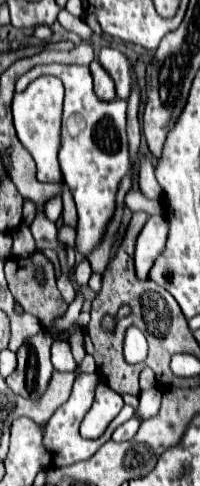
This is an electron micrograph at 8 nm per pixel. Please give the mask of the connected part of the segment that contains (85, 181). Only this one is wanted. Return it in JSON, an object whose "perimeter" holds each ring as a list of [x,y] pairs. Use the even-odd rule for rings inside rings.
{"perimeter":[[[36,65],[16,81],[16,91],[26,89],[30,81],[40,75],[54,75],[66,87],[64,117],[62,117],[62,147],[60,147],[60,169],[62,179],[68,185],[76,207],[78,207],[78,231],[76,245],[86,257],[102,239],[106,223],[114,213],[114,199],[120,179],[130,171],[128,139],[126,139],[126,101],[112,99],[100,101],[92,89],[92,75],[86,65]]]}

